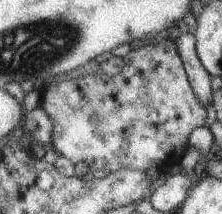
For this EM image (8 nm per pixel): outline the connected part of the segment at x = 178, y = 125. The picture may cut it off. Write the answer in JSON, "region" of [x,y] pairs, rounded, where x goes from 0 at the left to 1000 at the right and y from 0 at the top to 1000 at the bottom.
{"region":[[[748,187],[712,206],[671,196],[658,215],[590,234],[550,266],[559,304],[532,346],[514,355],[482,355],[468,341],[428,350],[378,350],[338,369],[288,369],[275,379],[243,379],[207,411],[185,416],[180,495],[198,523],[225,547],[230,598],[230,673],[225,687],[261,720],[302,738],[338,771],[347,757],[378,757],[396,771],[405,799],[468,794],[477,813],[527,799],[545,785],[613,790],[631,804],[653,804],[676,776],[730,776],[748,757],[775,757],[793,738],[811,738],[811,720],[829,720],[838,682],[847,682],[847,626],[883,598],[910,589],[928,509],[905,486],[901,467],[874,449],[869,421],[851,393],[847,355],[833,336],[829,290],[815,280],[811,248],[797,238],[784,187]]]}

